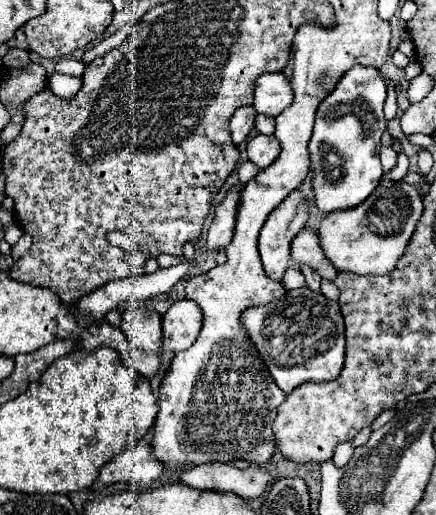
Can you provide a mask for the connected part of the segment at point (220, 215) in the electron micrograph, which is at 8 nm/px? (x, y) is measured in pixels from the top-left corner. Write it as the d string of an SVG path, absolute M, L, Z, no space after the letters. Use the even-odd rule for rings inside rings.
M236 186L226 200L216 208L216 218L208 228L208 240L206 240L206 250L210 252L220 252L224 250L226 244L232 240L234 232L234 220L236 220L236 196L238 196L240 186Z

